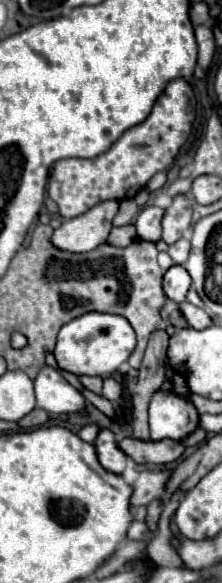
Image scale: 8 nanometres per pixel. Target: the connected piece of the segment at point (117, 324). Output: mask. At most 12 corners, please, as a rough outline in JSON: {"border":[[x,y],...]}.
{"border":[[89,311],[61,327],[59,369],[107,377],[129,359],[125,317]]}

